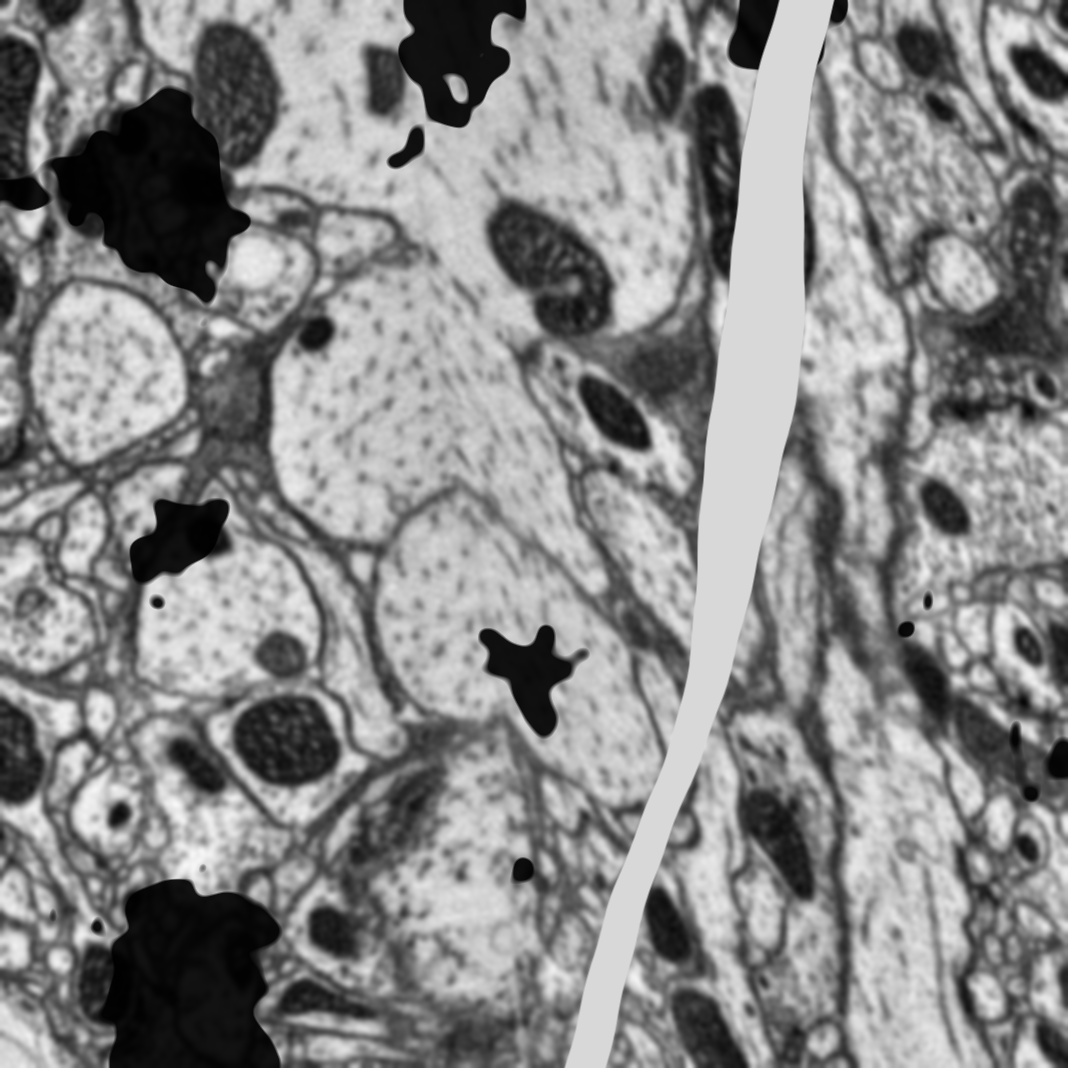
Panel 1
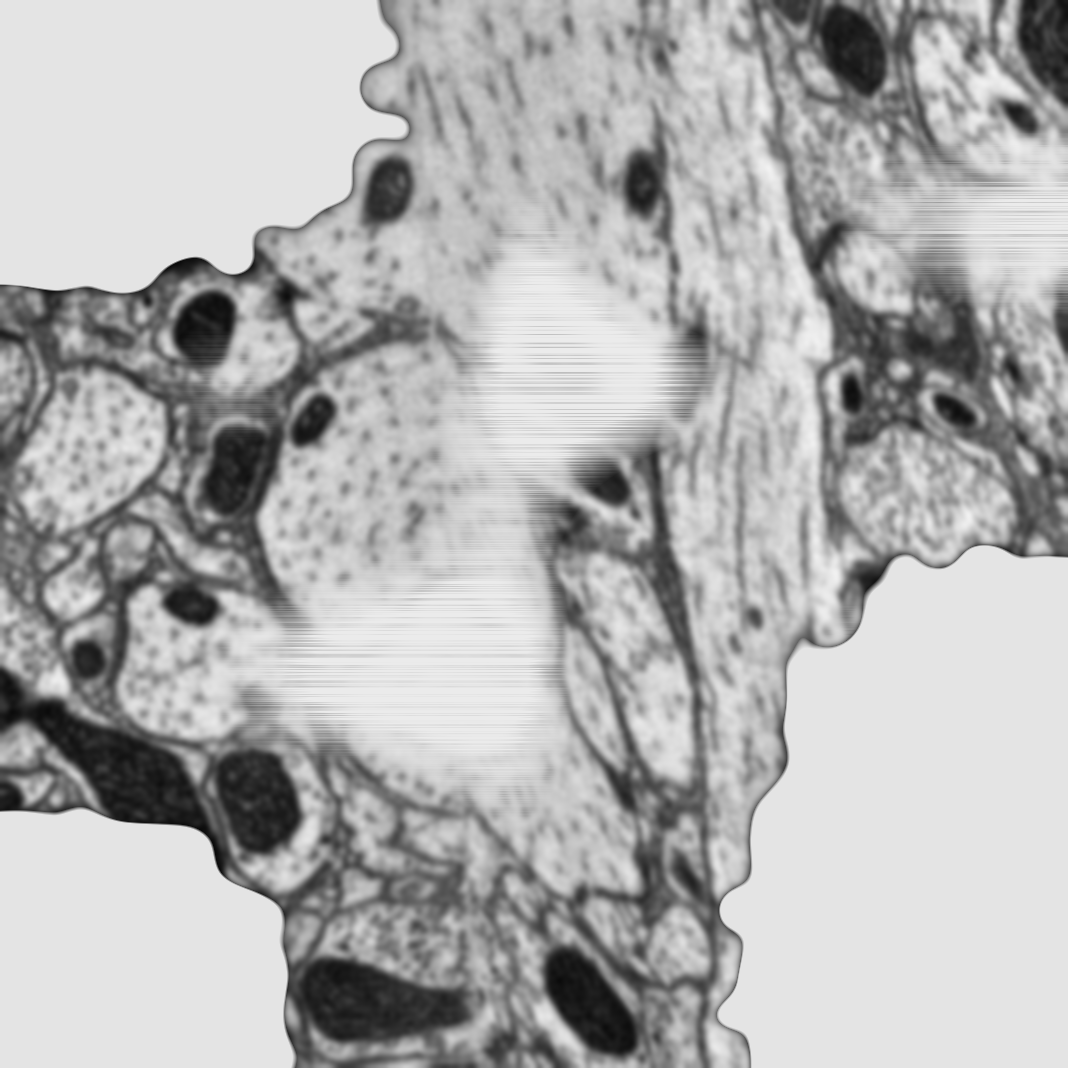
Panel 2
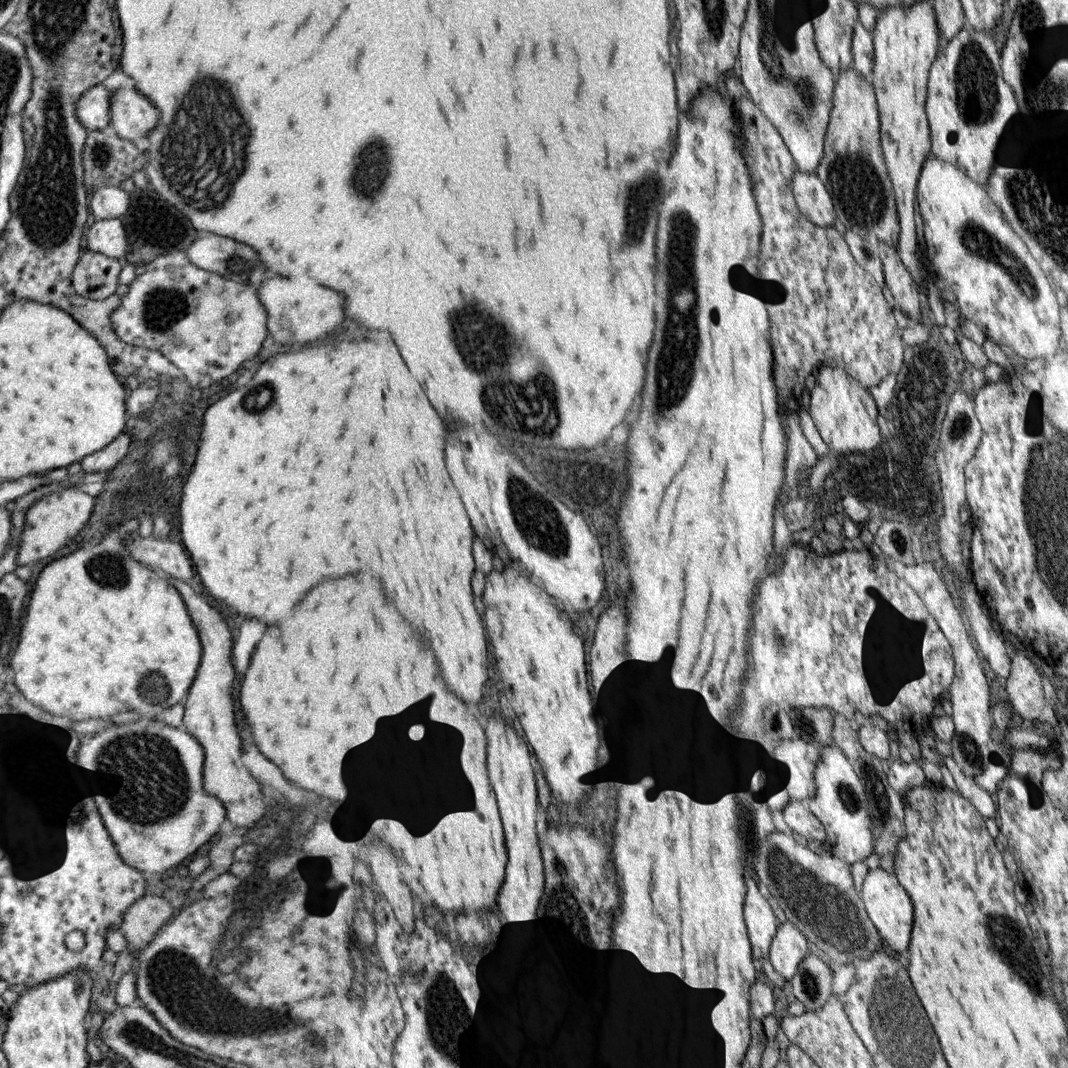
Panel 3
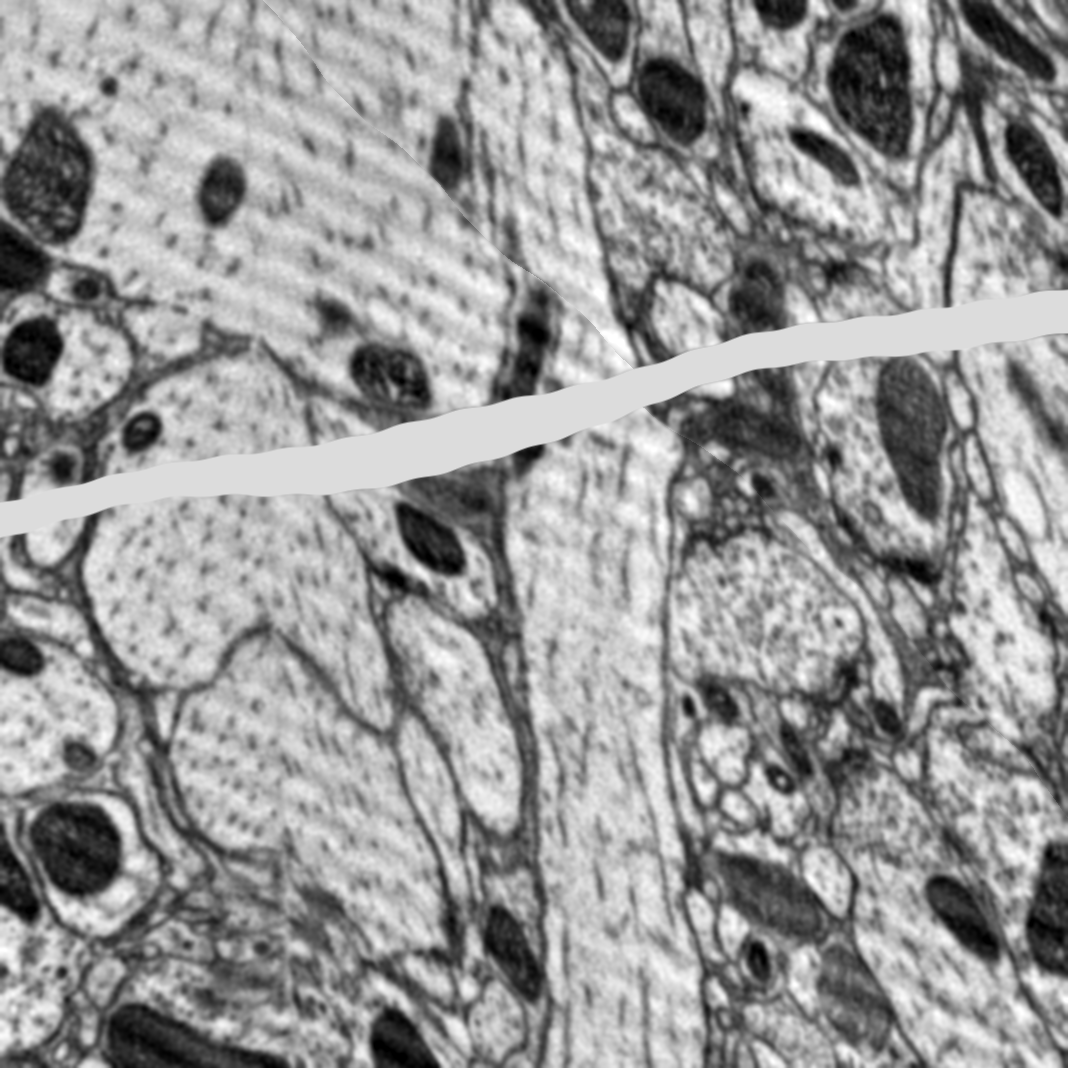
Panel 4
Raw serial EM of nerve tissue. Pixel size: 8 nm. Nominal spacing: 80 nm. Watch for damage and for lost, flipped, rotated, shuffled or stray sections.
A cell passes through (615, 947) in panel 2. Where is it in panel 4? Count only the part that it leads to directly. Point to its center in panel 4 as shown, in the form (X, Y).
(432, 975)

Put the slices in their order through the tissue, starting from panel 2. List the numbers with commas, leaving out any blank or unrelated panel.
2, 4, 3, 1

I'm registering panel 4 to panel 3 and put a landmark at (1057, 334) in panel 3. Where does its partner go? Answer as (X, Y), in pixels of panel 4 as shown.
(891, 224)

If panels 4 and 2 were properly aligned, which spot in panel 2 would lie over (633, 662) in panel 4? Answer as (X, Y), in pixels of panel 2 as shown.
(809, 599)

